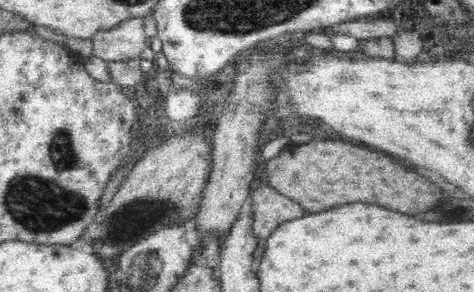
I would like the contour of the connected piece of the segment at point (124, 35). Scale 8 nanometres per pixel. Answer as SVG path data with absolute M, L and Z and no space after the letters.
M144 18L125 19L109 30L93 35L92 55L106 62L135 59L145 47Z

